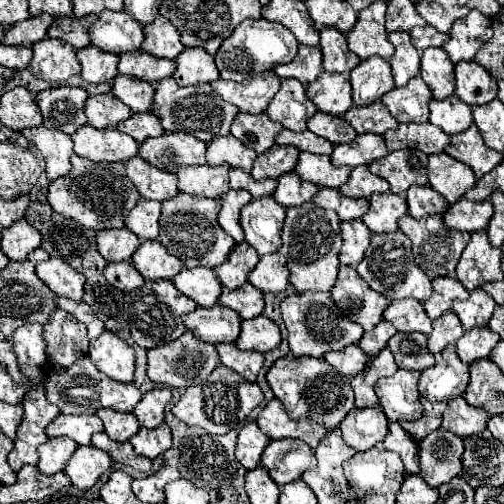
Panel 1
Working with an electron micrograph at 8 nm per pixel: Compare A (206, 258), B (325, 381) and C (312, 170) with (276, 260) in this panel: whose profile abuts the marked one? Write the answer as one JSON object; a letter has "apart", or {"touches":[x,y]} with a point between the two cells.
{"A":"apart","B":"apart","C":"apart"}

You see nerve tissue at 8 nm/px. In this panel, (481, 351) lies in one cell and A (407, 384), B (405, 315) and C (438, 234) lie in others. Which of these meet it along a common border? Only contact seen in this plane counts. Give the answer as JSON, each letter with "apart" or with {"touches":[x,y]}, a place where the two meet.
{"A":"apart","B":"apart","C":"apart"}

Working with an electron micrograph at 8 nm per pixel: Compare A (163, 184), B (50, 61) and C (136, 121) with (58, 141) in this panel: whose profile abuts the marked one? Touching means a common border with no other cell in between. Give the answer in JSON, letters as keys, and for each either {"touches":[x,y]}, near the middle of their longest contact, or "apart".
{"A":"apart","B":"apart","C":"apart"}

